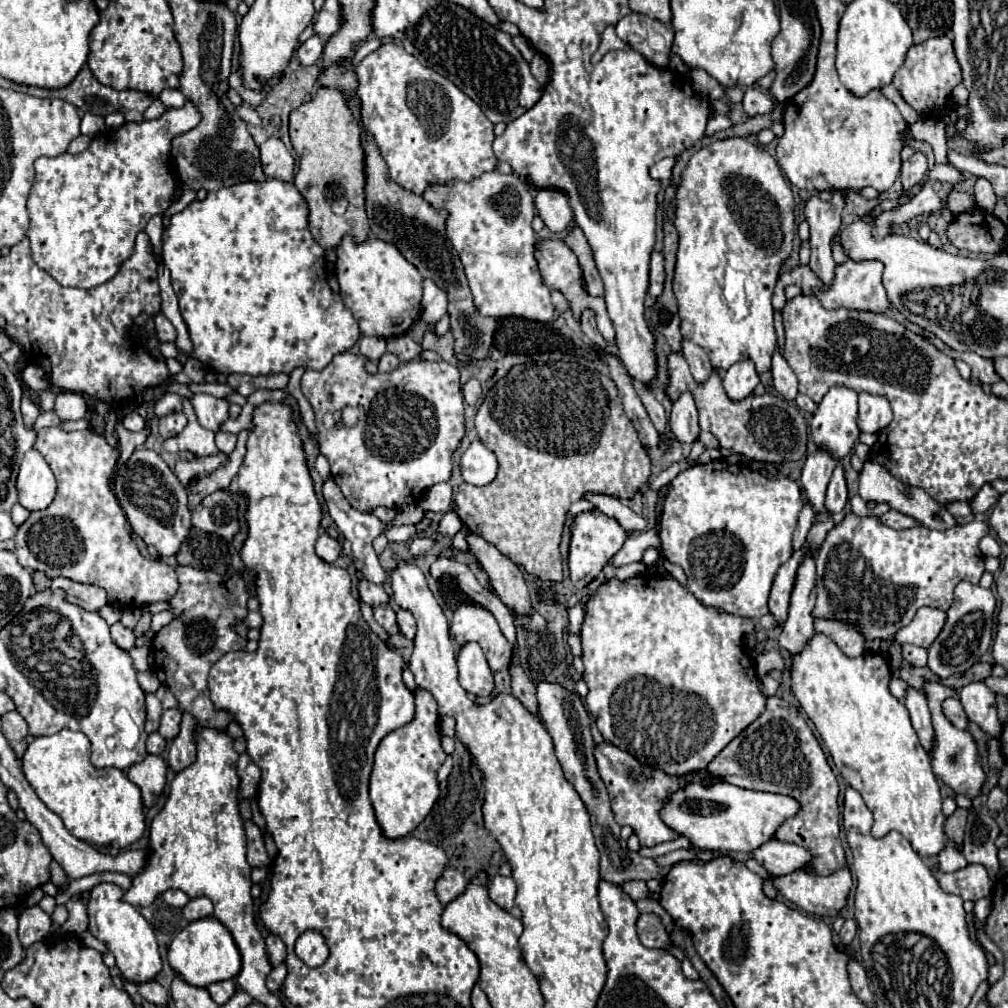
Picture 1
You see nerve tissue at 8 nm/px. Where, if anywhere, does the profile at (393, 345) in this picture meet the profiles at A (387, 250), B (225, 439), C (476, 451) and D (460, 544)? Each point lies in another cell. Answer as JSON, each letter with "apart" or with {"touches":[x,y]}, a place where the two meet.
{"A":{"touches":[396,335]},"B":"apart","C":"apart","D":"apart"}

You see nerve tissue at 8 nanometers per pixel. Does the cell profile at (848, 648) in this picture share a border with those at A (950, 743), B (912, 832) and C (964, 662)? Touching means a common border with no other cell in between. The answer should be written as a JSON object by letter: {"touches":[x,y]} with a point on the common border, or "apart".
{"A":"apart","B":{"touches":[838,645]},"C":"apart"}

